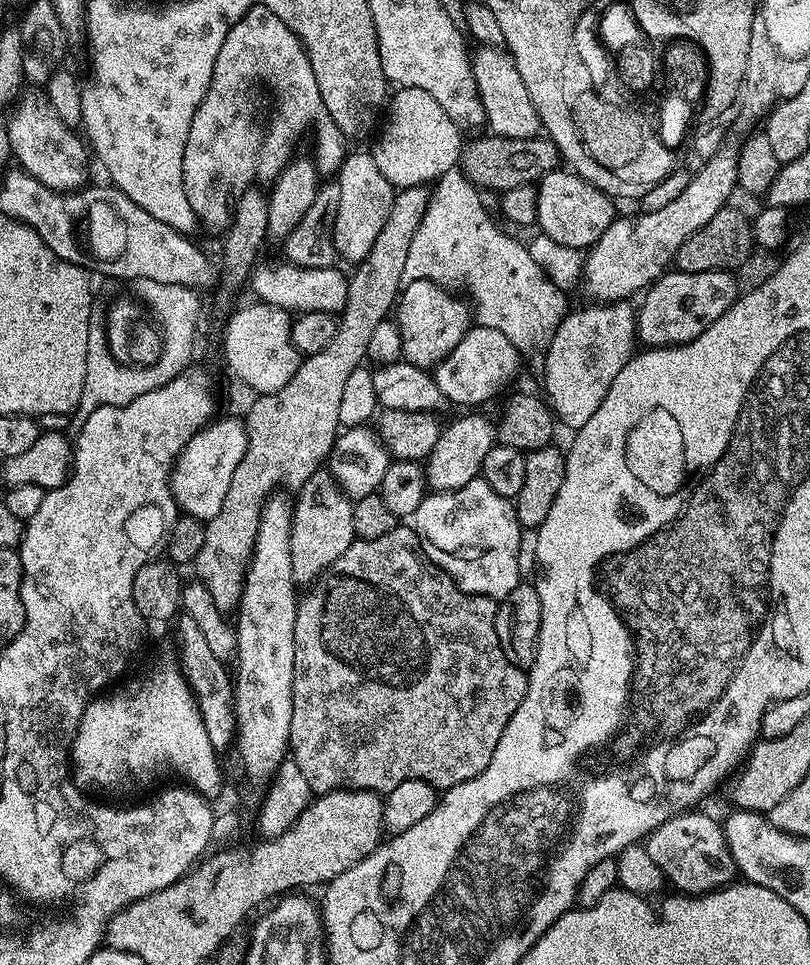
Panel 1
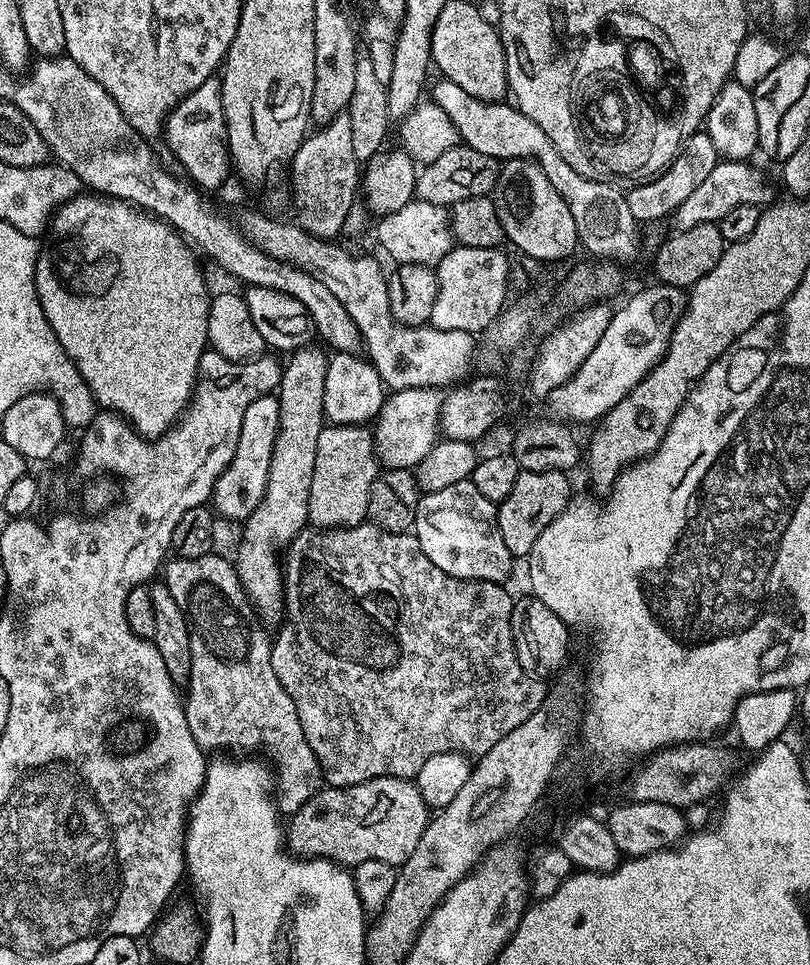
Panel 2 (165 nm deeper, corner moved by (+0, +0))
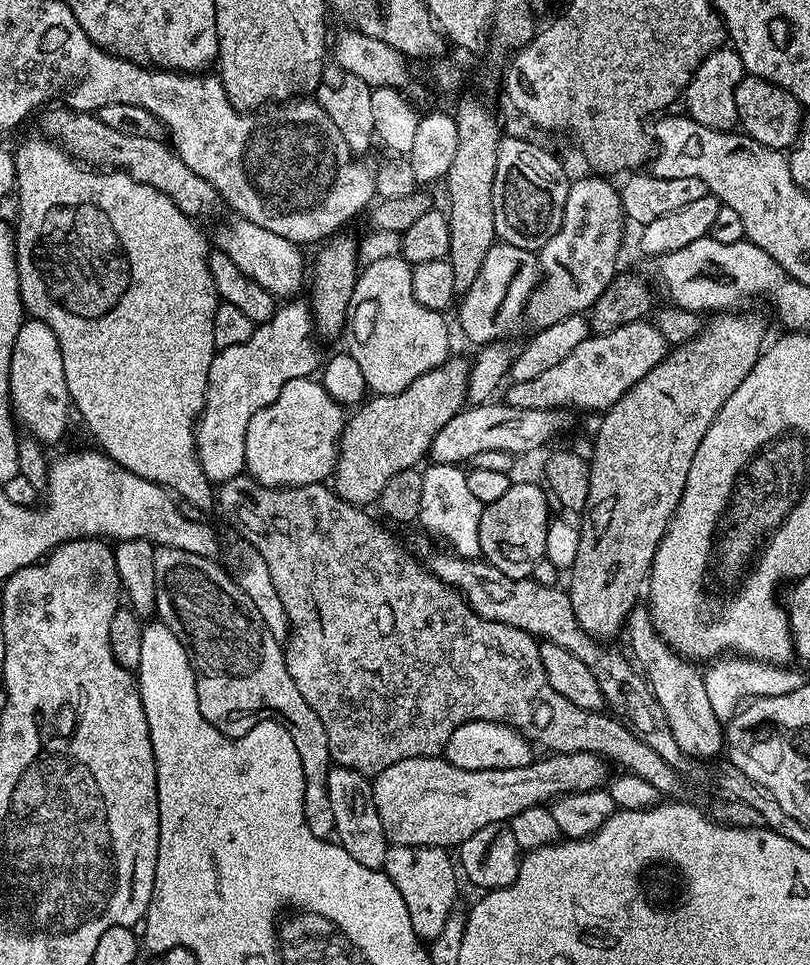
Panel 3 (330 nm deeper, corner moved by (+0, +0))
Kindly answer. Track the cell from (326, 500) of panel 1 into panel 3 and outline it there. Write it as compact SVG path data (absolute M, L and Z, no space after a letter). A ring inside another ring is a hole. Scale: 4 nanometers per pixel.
M449 355L434 370L422 374L422 378L414 378L406 390L398 390L398 394L386 394L385 396L373 395L365 399L355 409L356 412L347 417L344 432L340 436L340 452L336 456L334 469L334 491L346 504L368 506L368 503L379 501L382 494L382 486L407 468L416 468L419 460L429 455L434 434L454 418L460 409L465 407L468 394L468 370L470 367L469 357Z

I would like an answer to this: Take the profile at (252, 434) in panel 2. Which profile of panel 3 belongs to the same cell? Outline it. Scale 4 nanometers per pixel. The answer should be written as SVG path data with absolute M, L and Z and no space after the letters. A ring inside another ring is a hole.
M303 376L286 382L282 394L250 418L244 459L247 475L268 488L297 488L327 481L336 467L345 423L345 405L337 402L319 379Z

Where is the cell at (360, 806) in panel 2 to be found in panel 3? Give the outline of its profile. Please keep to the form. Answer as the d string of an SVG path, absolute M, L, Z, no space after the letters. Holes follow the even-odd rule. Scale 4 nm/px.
M557 752L545 757L514 770L458 770L443 755L406 758L376 773L371 781L372 801L393 845L456 850L482 826L511 822L522 810L547 805L571 792L589 792L610 776L605 757L593 752Z

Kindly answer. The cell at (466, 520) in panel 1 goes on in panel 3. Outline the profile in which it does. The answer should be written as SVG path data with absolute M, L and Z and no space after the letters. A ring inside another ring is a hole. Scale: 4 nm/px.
M429 463L427 467L423 469L422 510L419 523L425 524L434 535L441 536L449 544L445 545L455 555L469 558L479 557L478 522L482 505L470 491L465 469L454 464Z

